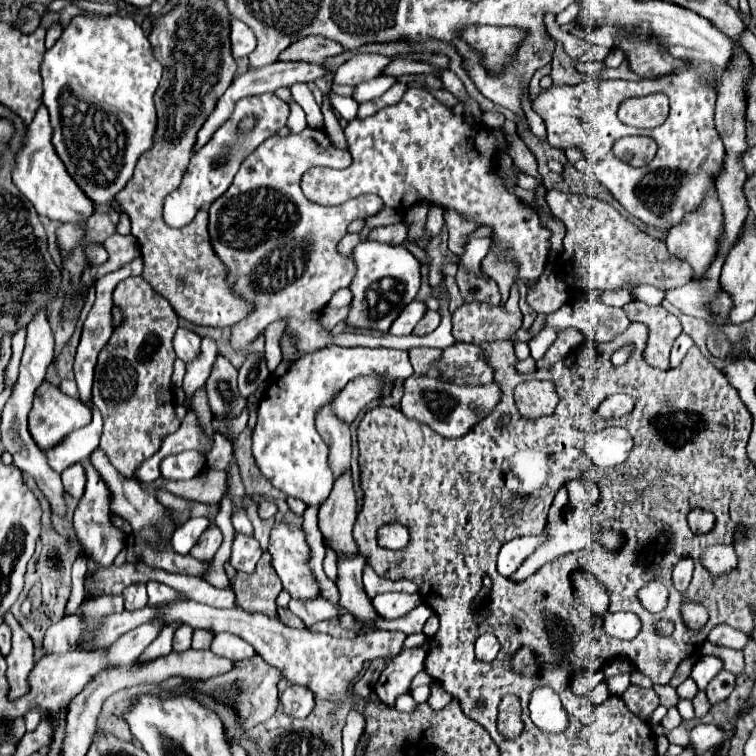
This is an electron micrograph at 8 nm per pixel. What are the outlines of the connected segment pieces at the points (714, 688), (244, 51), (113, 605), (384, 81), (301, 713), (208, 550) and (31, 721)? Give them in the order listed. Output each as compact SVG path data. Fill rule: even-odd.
M724 670L722 674L718 674L718 676L708 684L706 695L708 700L710 700L710 704L718 704L718 702L726 700L732 690L734 690L734 676Z
M232 18L230 40L232 40L232 56L236 56L236 58L248 56L256 48L256 44L258 44L254 32L244 22L240 22L236 18Z
M108 594L84 598L84 602L80 606L80 612L82 612L84 620L86 620L88 630L96 630L98 628L98 622L104 616L122 612L122 602L124 602L122 596L108 596Z
M380 76L380 80L368 80L368 82L362 82L362 84L358 84L358 86L354 88L352 100L356 100L358 104L376 100L376 98L380 98L394 82L396 82L394 76Z
M290 686L288 690L284 690L284 694L280 696L280 702L284 706L284 712L294 718L306 718L314 708L312 692L300 686Z
M210 526L210 528L200 536L198 544L192 548L190 554L192 554L196 560L210 560L210 558L216 554L216 550L220 548L220 544L222 544L222 532L220 532L220 528L218 528L218 526Z
M34 706L32 710L28 710L28 712L24 714L24 722L26 722L26 732L34 732L40 720L42 720L42 712L40 712L40 708L38 708L38 706Z

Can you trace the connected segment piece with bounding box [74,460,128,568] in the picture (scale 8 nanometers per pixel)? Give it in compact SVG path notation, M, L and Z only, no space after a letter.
M90 460L84 462L84 468L88 472L88 482L86 482L86 492L78 504L78 508L74 510L74 528L76 528L76 534L78 534L78 542L82 546L82 552L96 560L100 566L108 568L112 566L114 558L122 552L124 548L124 542L126 542L126 532L122 532L120 528L116 528L112 524L112 508L110 508L110 490L106 486L106 482L102 480L102 476L98 474L98 470L92 466Z

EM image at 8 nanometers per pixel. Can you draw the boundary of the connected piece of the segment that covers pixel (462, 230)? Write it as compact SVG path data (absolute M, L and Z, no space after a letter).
M448 208L444 210L444 220L446 220L446 230L448 230L448 248L454 252L458 258L464 254L468 236L480 228L474 220L470 222L466 216L460 216L456 210Z

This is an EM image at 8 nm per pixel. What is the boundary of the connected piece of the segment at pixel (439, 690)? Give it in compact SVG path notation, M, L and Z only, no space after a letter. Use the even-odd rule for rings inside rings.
M434 684L430 690L432 690L432 696L430 696L428 704L430 704L434 710L442 710L444 704L448 704L448 702L452 700L452 696L450 696L448 692L444 692L444 688L442 688L440 684Z

